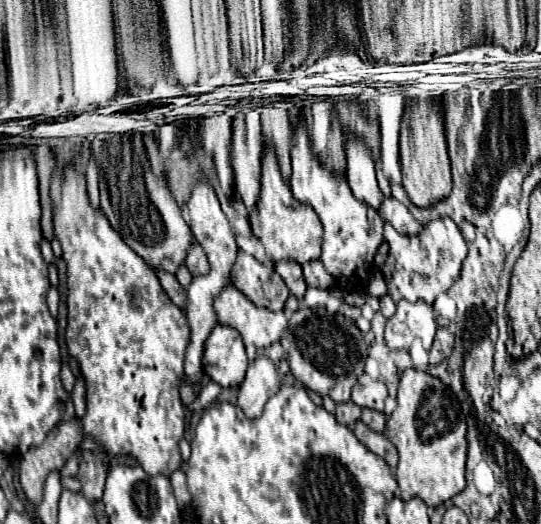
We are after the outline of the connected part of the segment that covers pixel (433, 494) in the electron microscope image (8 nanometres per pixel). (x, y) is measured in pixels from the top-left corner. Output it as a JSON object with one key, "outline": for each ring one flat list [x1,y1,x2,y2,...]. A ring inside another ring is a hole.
{"outline":[[407,369,401,375,397,393,397,409,389,417,385,437,399,451,399,465,395,479,401,489,401,499,421,497,429,507,443,505,465,489,465,459,467,459,467,425,461,407,451,389,437,377]]}

